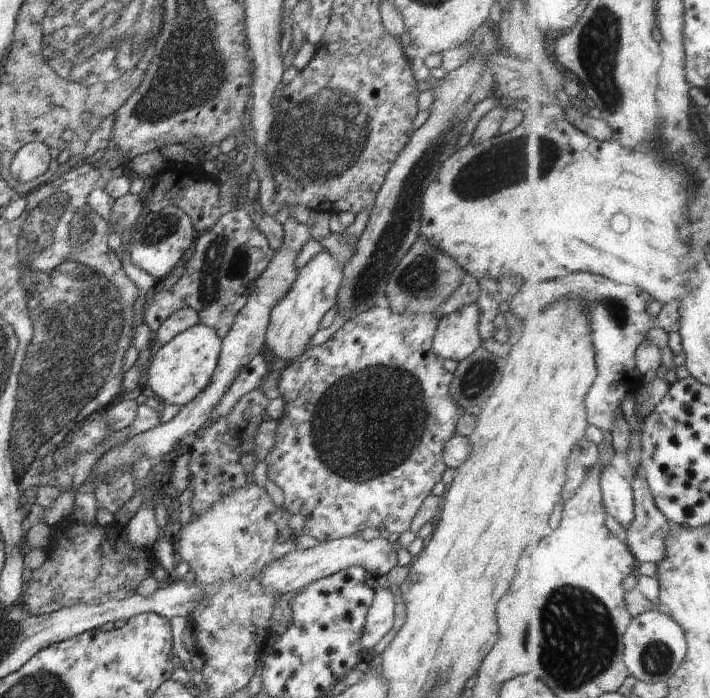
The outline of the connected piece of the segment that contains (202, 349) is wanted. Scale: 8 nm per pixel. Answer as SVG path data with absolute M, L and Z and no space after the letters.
M196 324L172 338L168 344L153 349L148 374L144 377L143 388L157 395L166 404L184 406L192 402L213 380L221 354L221 339L209 326Z

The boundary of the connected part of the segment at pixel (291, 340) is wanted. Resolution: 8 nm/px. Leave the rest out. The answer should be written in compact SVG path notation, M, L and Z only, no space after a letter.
M320 252L298 271L292 289L272 308L270 314L263 348L266 348L274 358L290 363L306 351L306 344L318 332L323 316L336 303L336 296L344 278L344 267L344 260L340 257L335 257L329 252Z

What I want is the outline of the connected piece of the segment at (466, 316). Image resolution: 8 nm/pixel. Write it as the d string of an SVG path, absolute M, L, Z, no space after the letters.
M476 305L466 306L453 314L439 319L432 342L432 352L444 360L466 360L481 347L479 334L480 312Z

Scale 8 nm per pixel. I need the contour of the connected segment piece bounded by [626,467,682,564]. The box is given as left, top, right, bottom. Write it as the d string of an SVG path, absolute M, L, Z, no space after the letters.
M643 467L638 470L638 476L634 477L632 484L635 492L636 518L634 518L632 526L626 529L626 543L640 564L660 564L662 560L668 558L668 538L674 532L682 530L682 526L670 522L664 515L664 512L658 508L652 487L650 486L650 482L648 482L646 470Z

